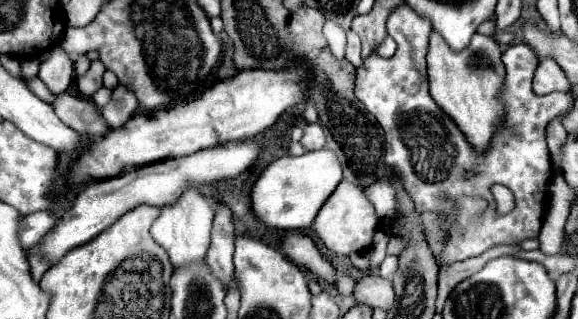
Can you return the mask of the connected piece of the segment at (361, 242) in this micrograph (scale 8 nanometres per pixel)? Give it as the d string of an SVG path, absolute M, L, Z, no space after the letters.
M345 179L335 189L335 195L331 195L331 199L327 199L327 203L321 207L321 211L313 223L323 245L337 255L367 251L373 243L373 235L377 231L377 225L379 225L379 217L371 205L371 201L365 195L365 189L359 185L353 185Z

